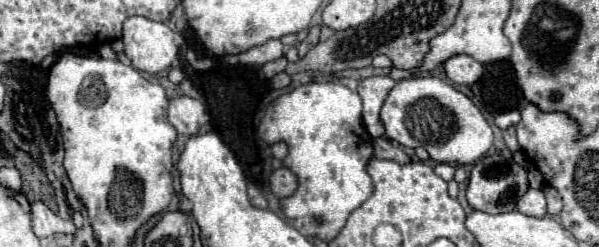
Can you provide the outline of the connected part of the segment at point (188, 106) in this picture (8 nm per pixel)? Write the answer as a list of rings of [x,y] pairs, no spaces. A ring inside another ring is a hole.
[[[178,95],[168,103],[168,121],[182,135],[196,135],[198,129],[208,121],[208,111],[204,103],[186,95]]]

